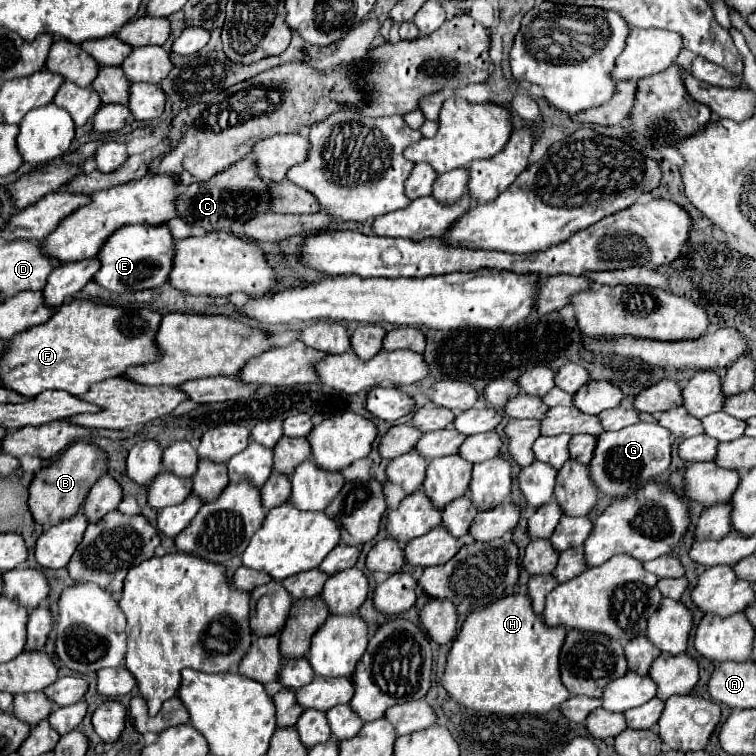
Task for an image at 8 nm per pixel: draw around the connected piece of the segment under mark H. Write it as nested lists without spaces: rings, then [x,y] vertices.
[[[509,595],[467,617],[457,639],[453,641],[441,679],[451,699],[467,709],[487,711],[495,715],[515,715],[549,713],[569,697],[559,673],[559,651],[565,641],[567,629],[549,629],[531,607],[533,605],[529,595]]]

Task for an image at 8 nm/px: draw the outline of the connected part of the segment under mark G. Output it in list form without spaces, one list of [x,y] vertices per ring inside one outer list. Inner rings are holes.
[[[635,423],[621,431],[605,431],[597,437],[595,457],[589,463],[591,479],[595,481],[599,493],[611,497],[633,495],[647,481],[653,481],[661,475],[671,463],[671,433],[659,423]]]

